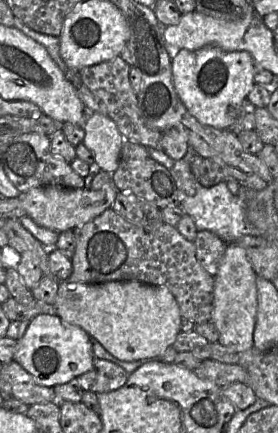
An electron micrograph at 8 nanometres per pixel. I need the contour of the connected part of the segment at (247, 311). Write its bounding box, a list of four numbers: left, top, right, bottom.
[210,242,257,353]

